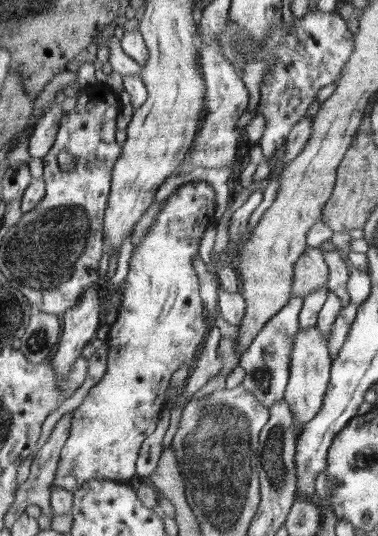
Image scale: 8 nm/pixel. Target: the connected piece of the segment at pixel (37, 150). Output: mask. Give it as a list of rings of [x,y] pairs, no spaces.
[[[56,102],[48,113],[37,122],[35,130],[30,135],[28,150],[30,156],[34,158],[44,158],[48,151],[52,149],[56,135],[59,130],[60,120],[62,120],[62,108]]]

